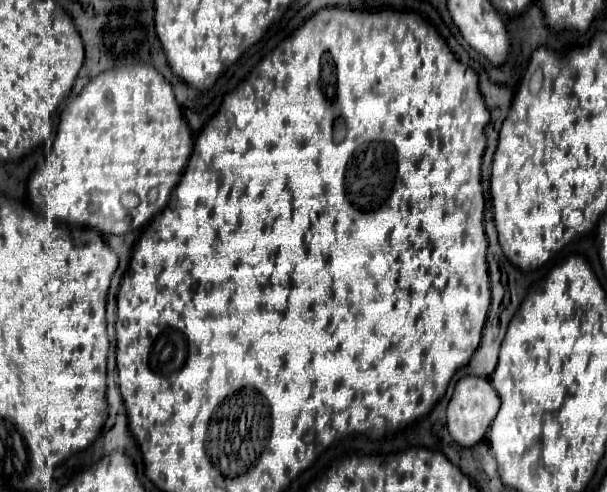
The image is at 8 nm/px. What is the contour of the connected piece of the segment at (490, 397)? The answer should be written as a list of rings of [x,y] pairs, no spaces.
[[[464,376],[458,380],[452,400],[448,404],[446,416],[448,416],[448,432],[452,440],[464,448],[472,448],[474,444],[482,442],[486,436],[486,430],[490,422],[496,418],[496,412],[500,410],[500,398],[490,386],[490,380],[484,380],[480,376]]]

